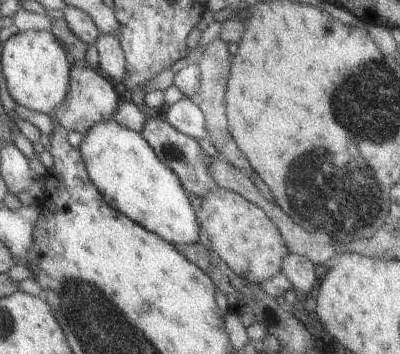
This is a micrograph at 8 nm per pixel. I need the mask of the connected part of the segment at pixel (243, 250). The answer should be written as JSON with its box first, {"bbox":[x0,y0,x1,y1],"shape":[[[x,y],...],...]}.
{"bbox":[196,188,290,283],"shape":[[[216,188],[204,192],[196,217],[203,233],[211,240],[212,251],[242,279],[255,283],[280,272],[283,259],[290,255],[271,219],[258,207],[233,191]]]}

